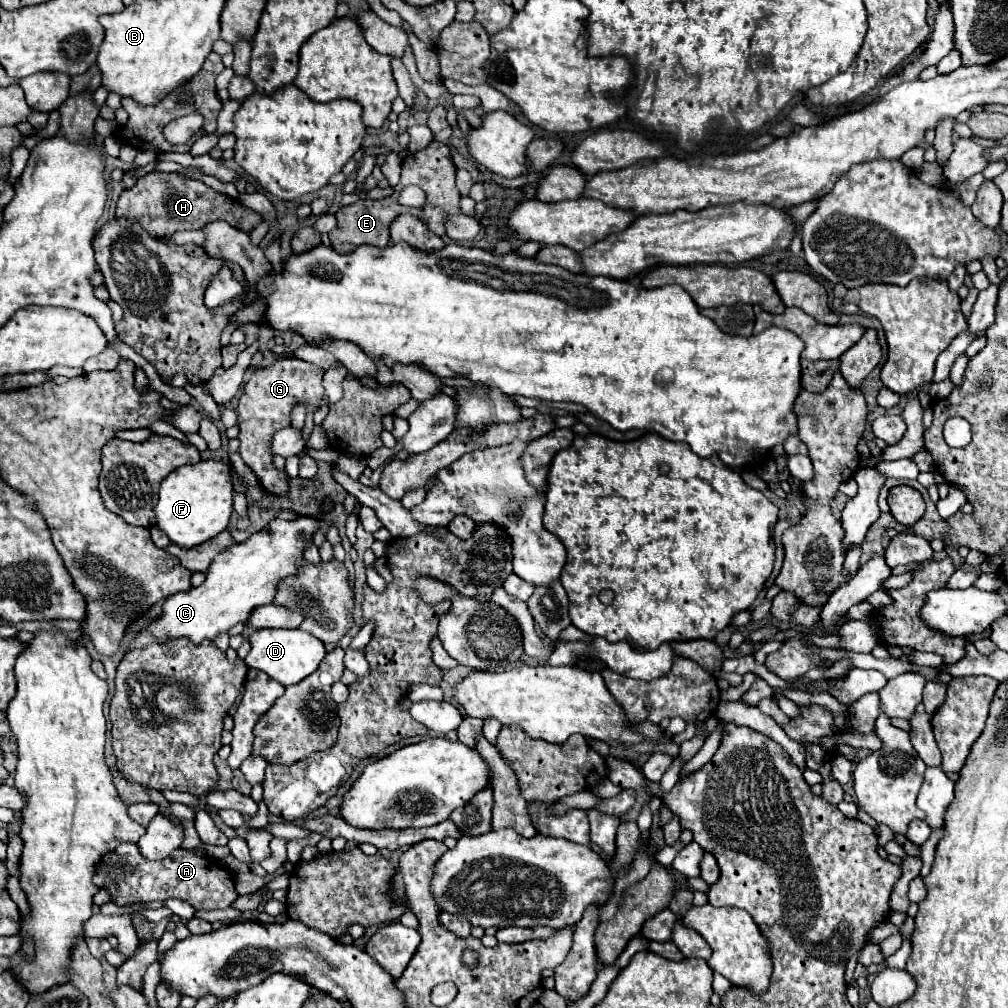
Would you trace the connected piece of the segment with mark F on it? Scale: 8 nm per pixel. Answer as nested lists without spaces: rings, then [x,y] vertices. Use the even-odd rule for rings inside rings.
[[[200,461],[172,471],[160,485],[160,501],[154,507],[156,527],[178,547],[192,549],[216,537],[228,527],[232,513],[232,475],[222,461]]]

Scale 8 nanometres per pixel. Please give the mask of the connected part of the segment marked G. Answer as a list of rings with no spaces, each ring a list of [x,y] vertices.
[[[280,357],[276,359],[276,363],[268,365],[268,367],[260,367],[254,369],[248,383],[242,389],[242,395],[238,399],[238,427],[240,427],[240,455],[244,459],[244,463],[258,475],[262,487],[268,493],[274,495],[284,495],[288,491],[288,479],[286,473],[278,471],[272,465],[272,455],[268,455],[268,447],[272,443],[272,437],[276,431],[290,427],[290,415],[292,409],[296,405],[304,405],[304,407],[312,407],[312,409],[320,409],[324,405],[328,405],[328,399],[324,395],[324,387],[322,387],[322,377],[324,377],[324,369],[296,359],[296,357]]]

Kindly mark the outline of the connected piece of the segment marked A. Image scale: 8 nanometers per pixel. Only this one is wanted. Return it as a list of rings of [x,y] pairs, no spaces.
[[[122,843],[116,851],[106,853],[100,861],[94,883],[112,895],[116,905],[132,905],[138,901],[164,901],[178,897],[188,901],[194,909],[226,909],[236,901],[232,871],[218,859],[200,855],[196,849],[176,849],[170,857],[160,861],[146,859],[136,843]]]

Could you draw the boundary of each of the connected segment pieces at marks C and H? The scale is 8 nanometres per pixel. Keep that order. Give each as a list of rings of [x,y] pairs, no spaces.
[[[304,515],[296,521],[274,519],[268,523],[266,531],[258,531],[244,543],[232,545],[212,561],[206,581],[200,587],[194,587],[188,593],[174,593],[164,601],[162,613],[136,633],[136,639],[126,653],[180,637],[188,637],[192,643],[200,645],[202,641],[214,641],[220,633],[228,633],[236,623],[244,623],[252,609],[272,603],[280,579],[296,573],[296,567],[304,561],[302,551],[306,547],[300,541],[300,535],[304,533],[310,539],[316,527],[318,523]]]
[[[160,171],[148,173],[146,177],[138,179],[132,189],[122,191],[116,203],[116,217],[138,223],[144,231],[148,231],[154,237],[164,237],[176,231],[202,229],[210,221],[228,221],[232,227],[250,233],[262,221],[258,213],[244,207],[242,203],[238,205],[236,199],[228,197],[228,207],[226,207],[226,197],[206,187],[202,181],[184,179],[178,173],[160,173]]]

